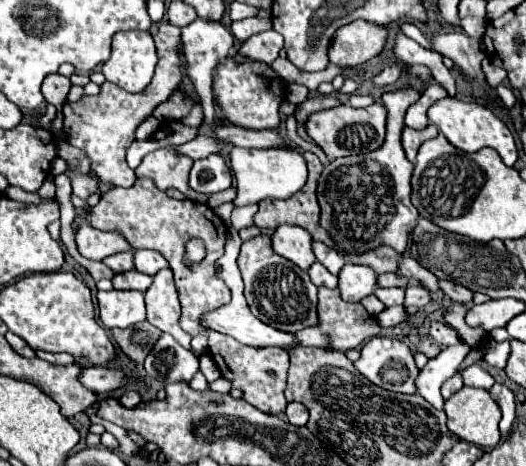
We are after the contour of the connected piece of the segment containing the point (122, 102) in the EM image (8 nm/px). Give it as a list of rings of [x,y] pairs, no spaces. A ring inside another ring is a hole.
[[[161,24],[153,36],[155,48],[157,48],[157,68],[151,84],[141,92],[141,94],[129,94],[121,88],[117,88],[111,82],[105,82],[101,86],[99,96],[83,96],[79,102],[67,102],[63,106],[63,132],[67,140],[73,146],[81,146],[81,150],[91,150],[91,170],[95,176],[109,184],[109,186],[123,186],[129,188],[135,184],[137,174],[131,170],[125,162],[125,150],[127,146],[135,140],[135,128],[151,116],[151,112],[165,100],[171,98],[175,90],[179,90],[181,84],[181,28],[171,26],[171,24]]]

